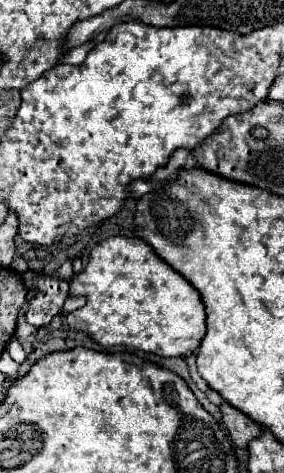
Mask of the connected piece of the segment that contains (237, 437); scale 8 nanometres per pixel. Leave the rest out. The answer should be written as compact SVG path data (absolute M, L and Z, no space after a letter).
M228 403L222 405L222 421L230 433L230 439L242 449L248 449L248 443L252 439L260 437L260 433L262 433L258 423L254 423L250 417L246 417L238 409L230 407Z

